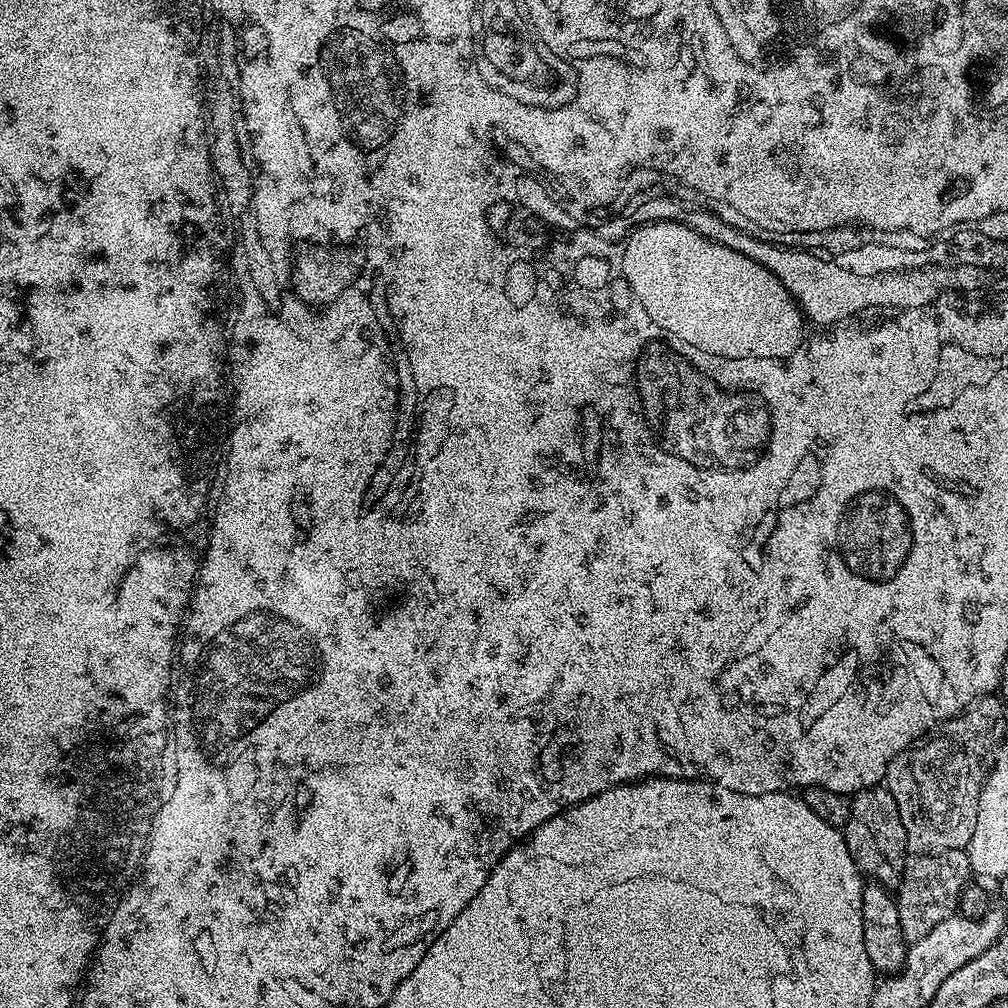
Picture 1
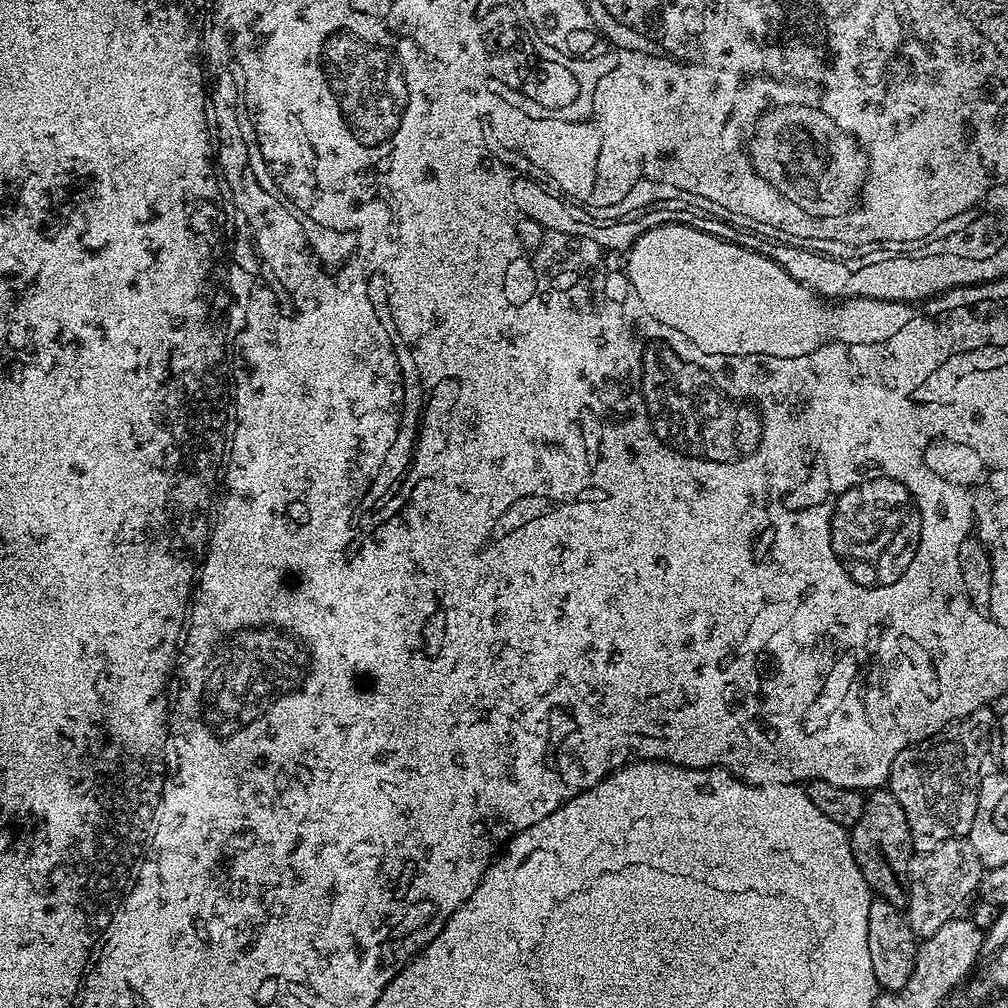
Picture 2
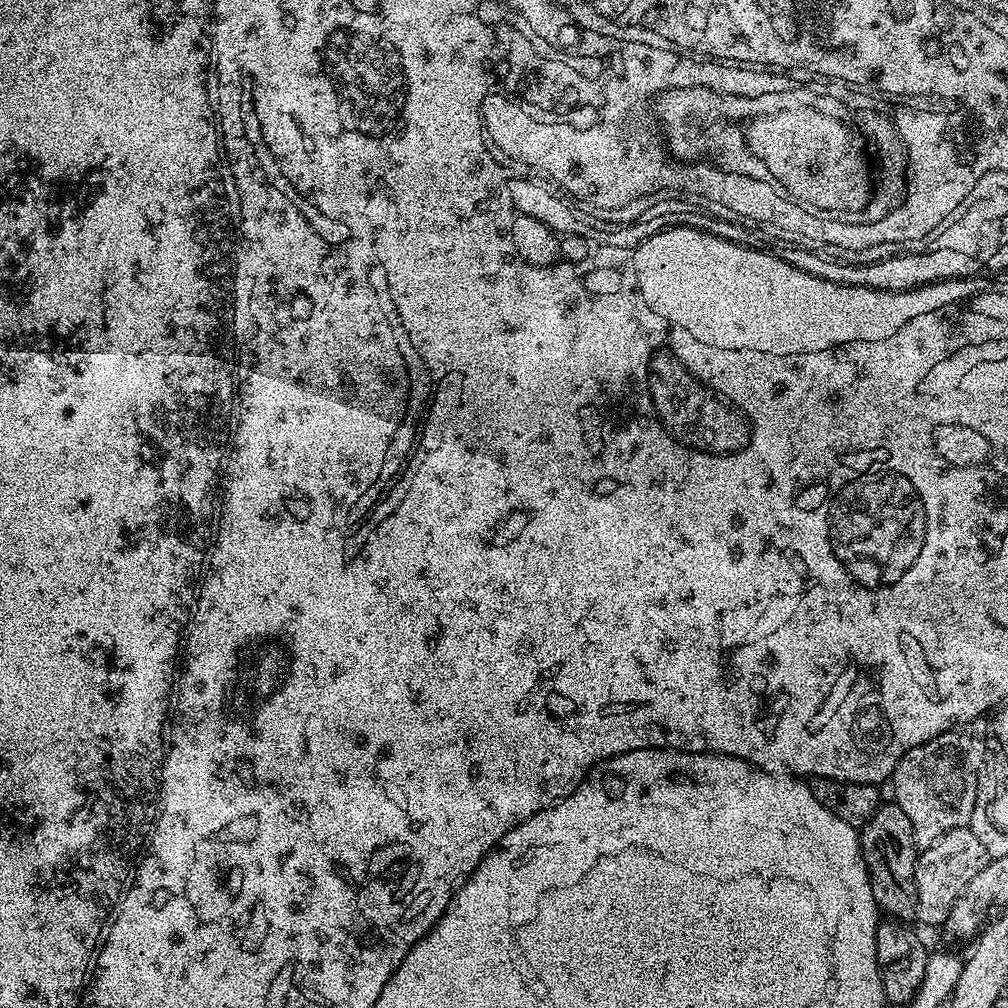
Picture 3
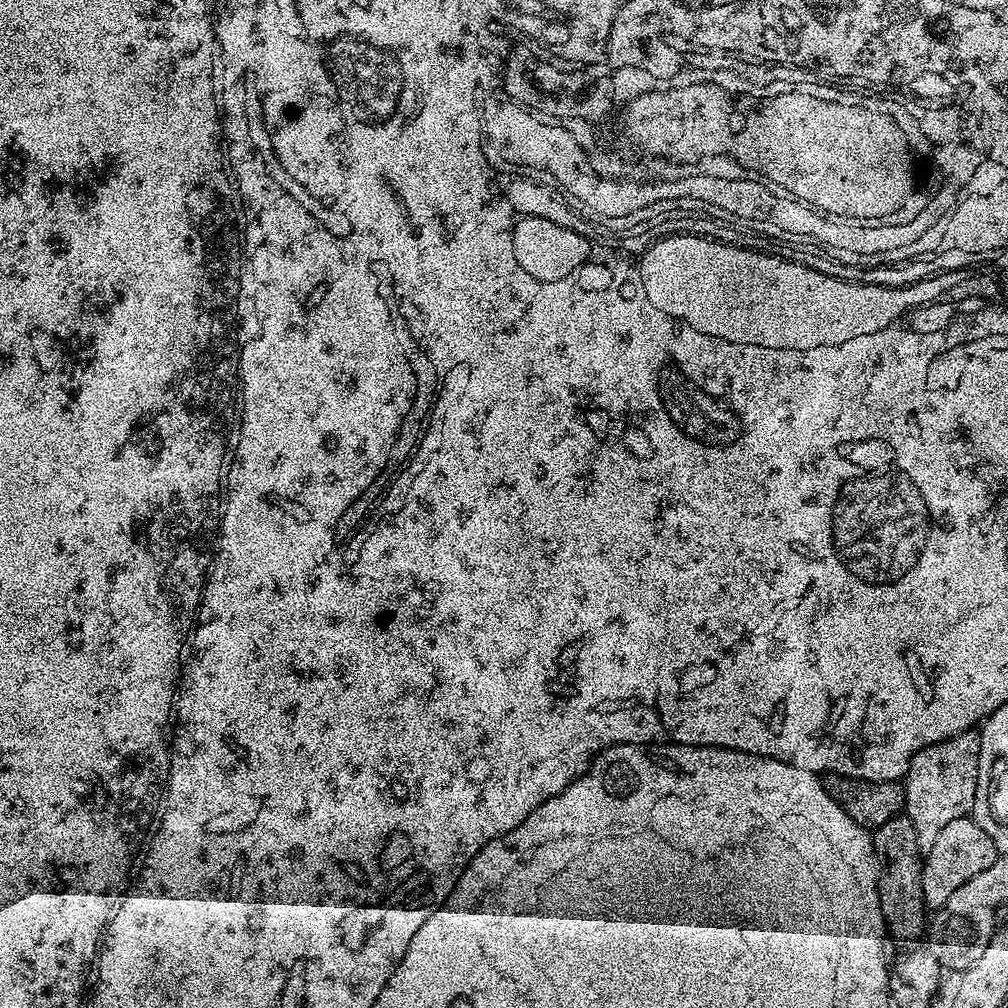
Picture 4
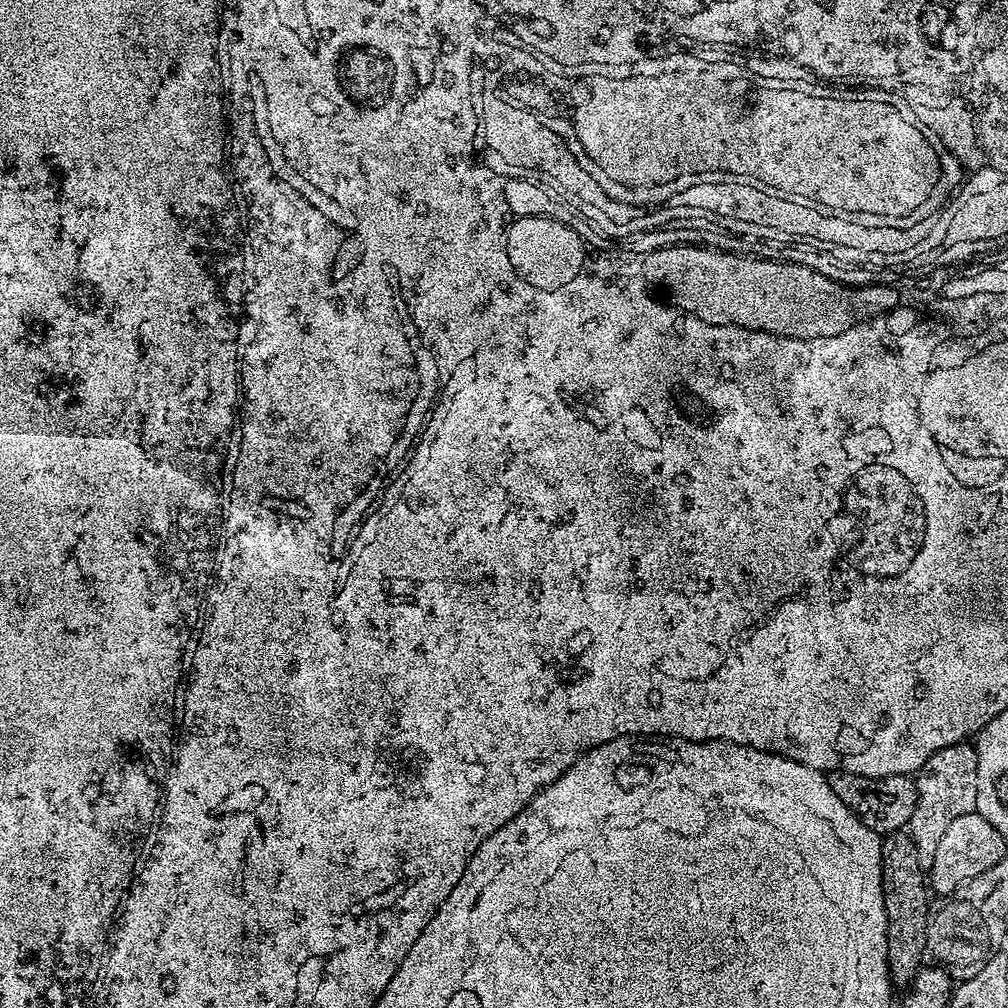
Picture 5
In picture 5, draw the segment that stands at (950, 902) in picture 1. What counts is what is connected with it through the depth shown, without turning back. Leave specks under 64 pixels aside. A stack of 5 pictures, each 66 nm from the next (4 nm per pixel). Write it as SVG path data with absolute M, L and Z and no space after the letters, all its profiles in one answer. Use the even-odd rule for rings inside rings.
M976 811L962 814L962 818L954 818L950 826L946 826L946 834L938 841L938 850L934 850L934 858L926 872L926 880L931 891L936 896L945 896L956 889L959 884L965 884L970 878L978 878L990 866L1005 859L1006 841L986 818L982 818Z

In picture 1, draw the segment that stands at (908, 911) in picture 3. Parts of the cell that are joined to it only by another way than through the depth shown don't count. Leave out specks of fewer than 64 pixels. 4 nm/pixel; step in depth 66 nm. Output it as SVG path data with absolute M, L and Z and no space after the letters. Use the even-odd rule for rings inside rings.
M886 786L867 788L855 793L850 803L850 818L842 831L856 867L869 881L878 883L883 888L899 888L910 849L906 838L906 826L902 826L902 814L898 814L898 802L894 802L894 794L890 794Z

